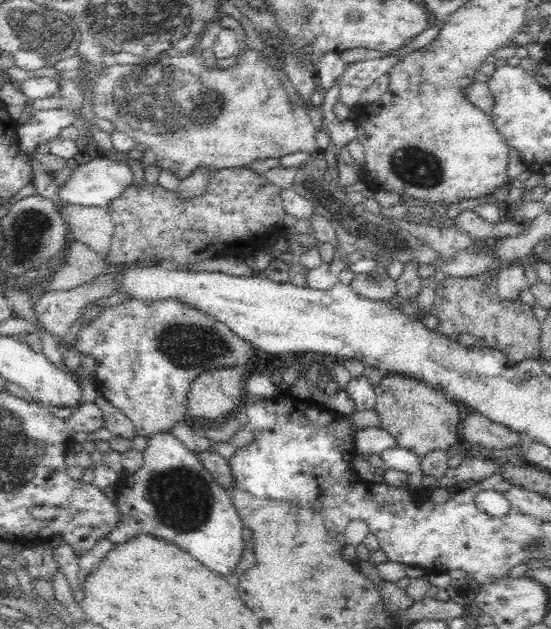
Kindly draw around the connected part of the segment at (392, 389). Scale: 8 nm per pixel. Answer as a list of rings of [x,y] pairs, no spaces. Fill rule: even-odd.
[[[390,373],[375,387],[376,405],[380,427],[395,437],[395,447],[415,452],[421,459],[433,450],[446,451],[457,445],[457,425],[461,415],[457,403],[448,399],[441,390],[431,388],[427,382],[403,374]]]

